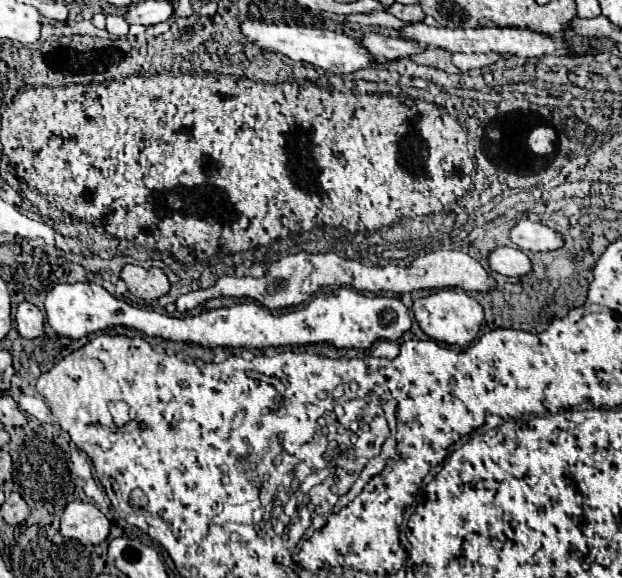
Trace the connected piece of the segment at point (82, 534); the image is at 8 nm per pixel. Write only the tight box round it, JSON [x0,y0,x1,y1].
[60,502,110,544]

